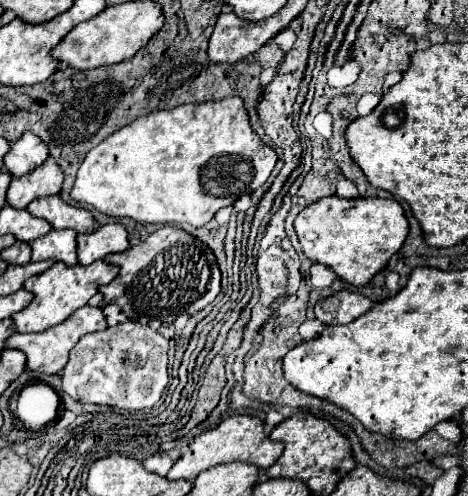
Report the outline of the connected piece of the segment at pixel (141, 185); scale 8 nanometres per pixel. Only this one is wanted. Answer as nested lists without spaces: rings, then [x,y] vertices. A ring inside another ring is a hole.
[[[226,96],[218,102],[202,102],[202,104],[182,104],[182,106],[176,106],[172,110],[158,110],[158,112],[152,112],[152,114],[146,114],[138,120],[134,120],[132,124],[120,128],[118,132],[114,132],[112,136],[108,136],[108,140],[104,140],[104,144],[98,144],[96,148],[92,148],[92,152],[88,152],[88,156],[84,158],[84,164],[80,166],[80,172],[76,176],[76,182],[74,182],[74,188],[72,188],[72,198],[76,202],[84,202],[84,204],[90,204],[94,208],[98,208],[102,214],[108,214],[108,216],[128,216],[132,220],[138,220],[138,222],[156,222],[156,224],[208,224],[214,214],[224,208],[224,206],[232,206],[242,194],[248,194],[248,192],[254,192],[258,190],[270,176],[272,168],[276,166],[276,152],[266,146],[260,136],[252,130],[250,126],[250,120],[248,120],[248,112],[244,108],[244,102],[240,96]]]

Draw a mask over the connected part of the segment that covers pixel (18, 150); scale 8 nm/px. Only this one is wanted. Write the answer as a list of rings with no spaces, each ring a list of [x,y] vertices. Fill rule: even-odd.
[[[24,132],[4,158],[4,166],[12,176],[28,174],[48,158],[48,146],[32,132]]]

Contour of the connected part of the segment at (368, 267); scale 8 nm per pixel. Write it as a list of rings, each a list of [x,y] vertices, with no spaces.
[[[328,196],[304,208],[294,228],[298,232],[304,254],[320,264],[330,266],[344,282],[363,287],[382,270],[388,260],[402,248],[408,236],[408,220],[404,208],[396,200],[384,198],[352,198],[344,200]]]

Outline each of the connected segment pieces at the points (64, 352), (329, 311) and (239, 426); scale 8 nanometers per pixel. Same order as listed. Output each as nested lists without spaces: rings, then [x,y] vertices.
[[[84,306],[78,308],[72,316],[68,316],[68,320],[64,320],[62,324],[56,324],[48,330],[42,332],[34,332],[34,334],[12,334],[6,342],[6,348],[16,348],[22,350],[28,358],[28,368],[34,372],[46,372],[46,374],[58,374],[66,362],[68,362],[68,354],[74,348],[74,344],[96,330],[104,330],[106,328],[106,318],[102,314],[102,308],[92,308],[92,306]]]
[[[340,290],[324,300],[318,300],[314,312],[322,324],[350,324],[372,308],[372,302],[356,292]]]
[[[230,416],[226,420],[222,420],[216,428],[196,436],[190,444],[190,450],[180,456],[176,460],[176,464],[172,466],[172,470],[168,472],[170,480],[196,480],[196,476],[206,470],[212,468],[216,464],[224,464],[224,462],[252,462],[258,468],[266,470],[270,468],[284,452],[284,444],[276,442],[272,438],[268,438],[264,434],[264,422],[256,416]]]

